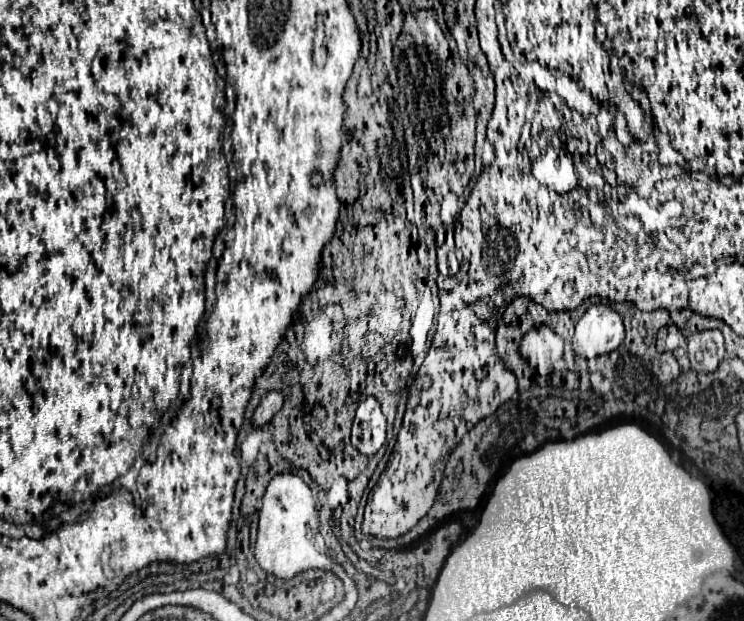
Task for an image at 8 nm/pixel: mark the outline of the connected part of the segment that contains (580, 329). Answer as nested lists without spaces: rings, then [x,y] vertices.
[[[593,305],[579,319],[573,335],[573,349],[579,357],[593,359],[615,351],[625,337],[623,319],[607,305]]]

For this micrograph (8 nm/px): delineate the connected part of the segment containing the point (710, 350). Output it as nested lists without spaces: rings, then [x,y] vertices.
[[[701,331],[689,337],[689,361],[697,373],[715,371],[723,359],[725,343],[721,331]]]

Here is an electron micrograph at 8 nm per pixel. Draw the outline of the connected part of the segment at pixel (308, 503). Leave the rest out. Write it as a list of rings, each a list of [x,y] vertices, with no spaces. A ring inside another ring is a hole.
[[[293,473],[275,475],[263,495],[259,511],[259,533],[255,543],[255,559],[260,567],[276,578],[291,580],[308,570],[327,571],[327,555],[315,549],[315,535],[319,533],[317,509],[309,485]]]

